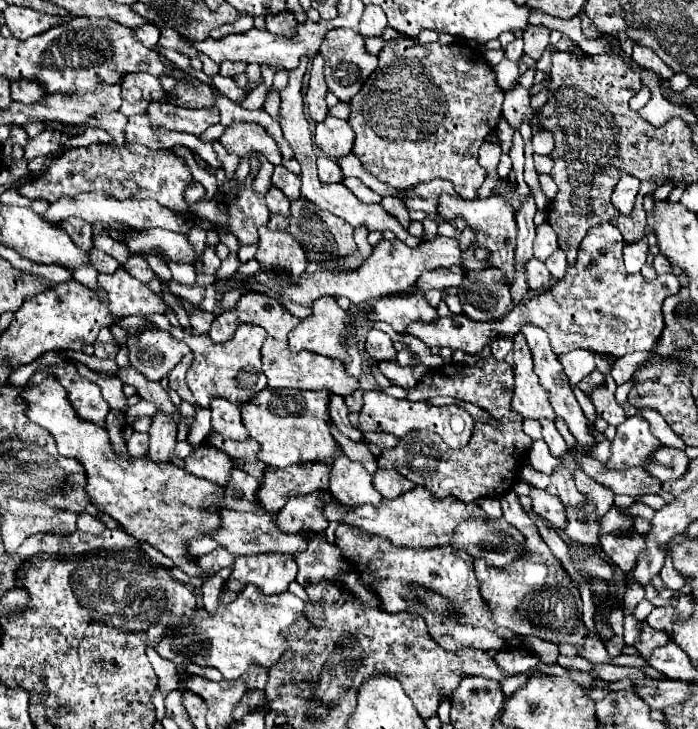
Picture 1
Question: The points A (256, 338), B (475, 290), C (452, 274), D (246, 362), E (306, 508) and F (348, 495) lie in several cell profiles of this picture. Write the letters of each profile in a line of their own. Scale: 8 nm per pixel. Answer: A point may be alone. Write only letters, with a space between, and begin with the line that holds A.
A D
B
C
E
F

